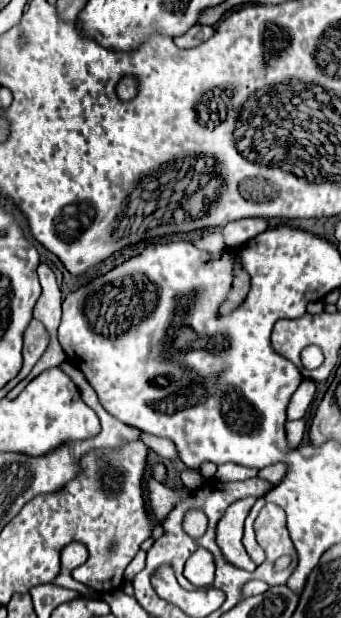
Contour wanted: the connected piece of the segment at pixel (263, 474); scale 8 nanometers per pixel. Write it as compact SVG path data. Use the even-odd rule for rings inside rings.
M272 464L272 466L266 466L266 468L262 468L260 472L258 472L258 476L260 478L266 478L268 482L272 482L274 486L284 478L284 474L286 474L286 464Z

